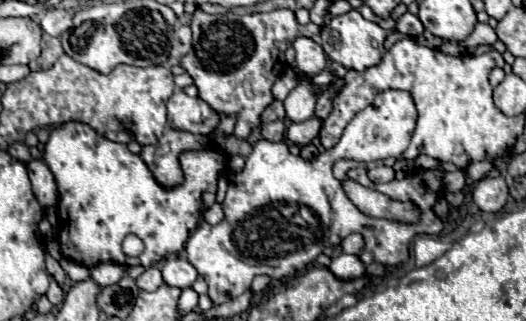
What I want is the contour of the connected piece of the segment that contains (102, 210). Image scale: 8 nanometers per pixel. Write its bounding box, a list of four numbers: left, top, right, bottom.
[42,123,226,267]

